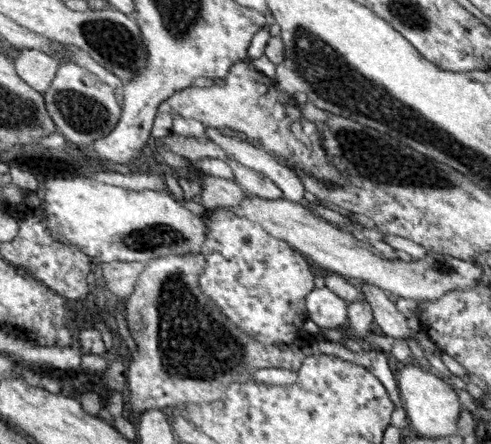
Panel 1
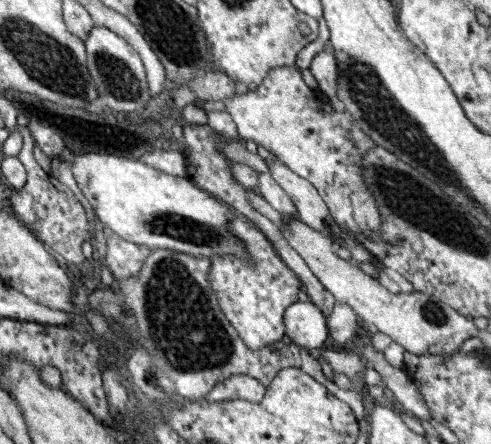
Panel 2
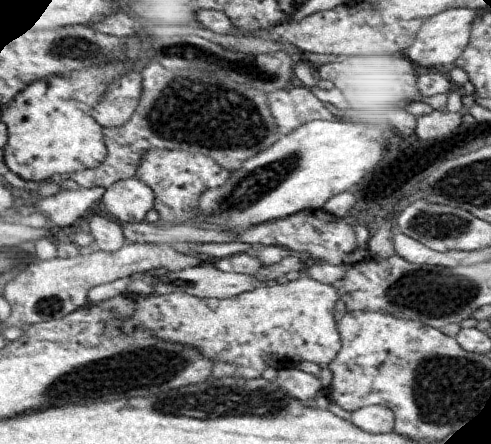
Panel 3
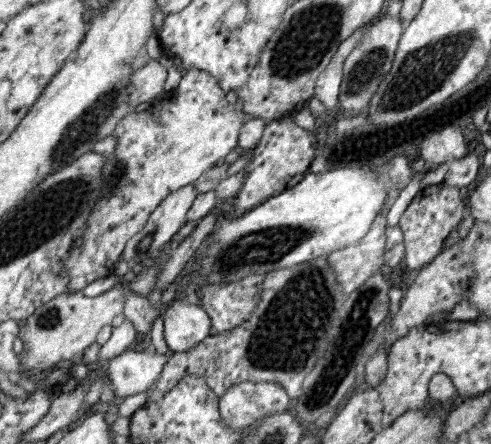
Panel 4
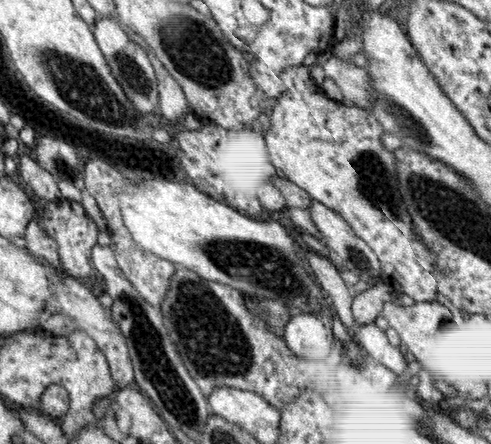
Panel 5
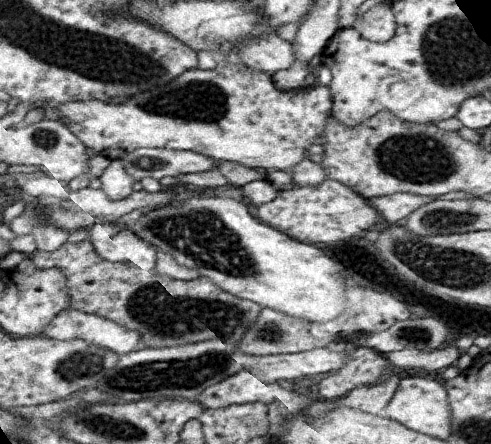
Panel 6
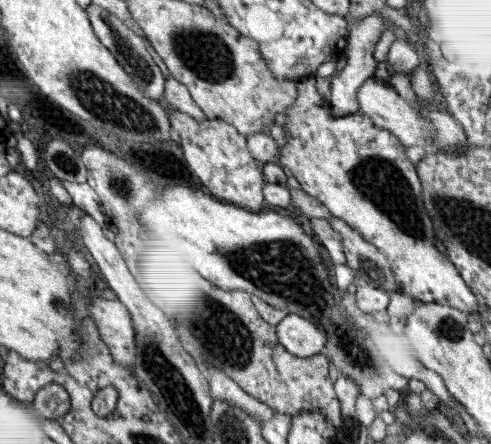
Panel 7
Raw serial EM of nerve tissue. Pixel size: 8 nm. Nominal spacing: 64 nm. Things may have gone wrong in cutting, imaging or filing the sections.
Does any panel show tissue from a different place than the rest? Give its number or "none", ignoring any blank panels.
none

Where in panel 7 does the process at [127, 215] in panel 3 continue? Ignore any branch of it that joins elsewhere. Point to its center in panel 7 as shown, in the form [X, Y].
[300, 337]

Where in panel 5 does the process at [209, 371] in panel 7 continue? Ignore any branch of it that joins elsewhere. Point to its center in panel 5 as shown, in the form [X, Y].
[254, 413]

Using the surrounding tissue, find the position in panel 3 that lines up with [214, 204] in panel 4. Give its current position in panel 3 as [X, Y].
[239, 257]

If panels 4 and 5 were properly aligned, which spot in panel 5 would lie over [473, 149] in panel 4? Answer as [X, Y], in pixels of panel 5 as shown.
[22, 156]

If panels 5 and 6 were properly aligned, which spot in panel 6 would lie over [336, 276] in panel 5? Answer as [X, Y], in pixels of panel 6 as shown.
[162, 193]

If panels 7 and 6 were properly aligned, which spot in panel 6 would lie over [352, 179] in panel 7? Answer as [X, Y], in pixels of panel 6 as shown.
[218, 120]

